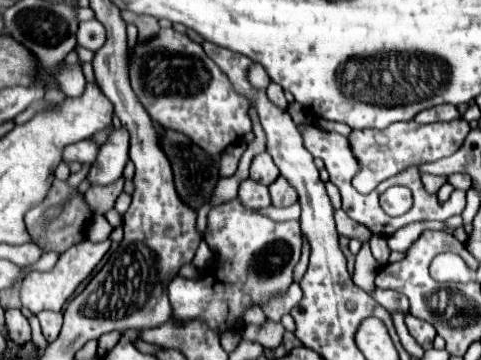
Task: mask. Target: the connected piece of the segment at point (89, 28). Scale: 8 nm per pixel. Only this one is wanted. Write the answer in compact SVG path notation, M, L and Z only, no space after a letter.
M89 19L89 21L79 23L77 45L97 51L103 47L103 43L105 43L105 27L97 19Z

